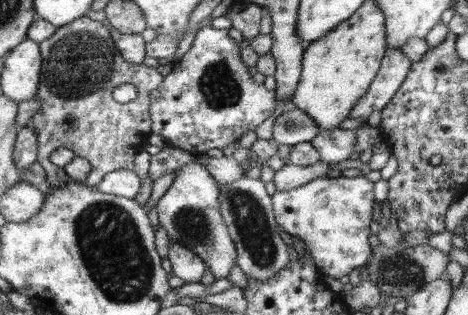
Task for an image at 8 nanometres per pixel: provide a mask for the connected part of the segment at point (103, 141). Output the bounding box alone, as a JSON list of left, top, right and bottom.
[30,16,163,186]

